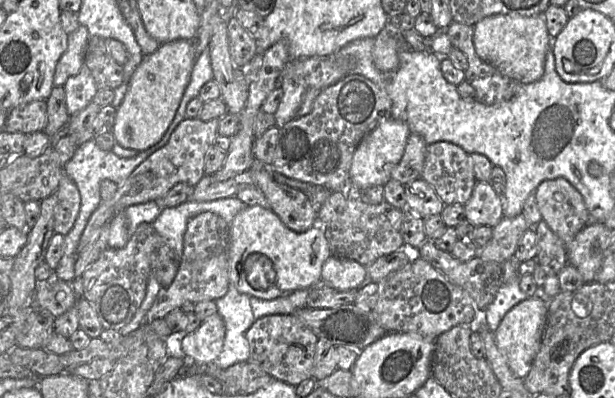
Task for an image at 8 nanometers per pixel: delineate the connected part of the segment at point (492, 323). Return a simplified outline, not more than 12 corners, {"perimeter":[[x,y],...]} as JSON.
{"perimeter":[[521,276],[502,284],[484,311],[495,333],[504,316],[528,299],[520,289]]}

